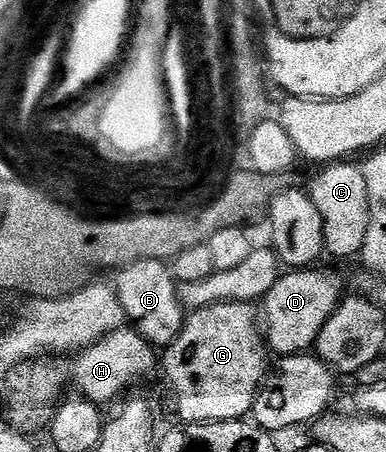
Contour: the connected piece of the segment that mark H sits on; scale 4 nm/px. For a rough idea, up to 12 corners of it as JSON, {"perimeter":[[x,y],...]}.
{"perimeter":[[129,326],[77,352],[74,383],[99,405],[156,371]]}

